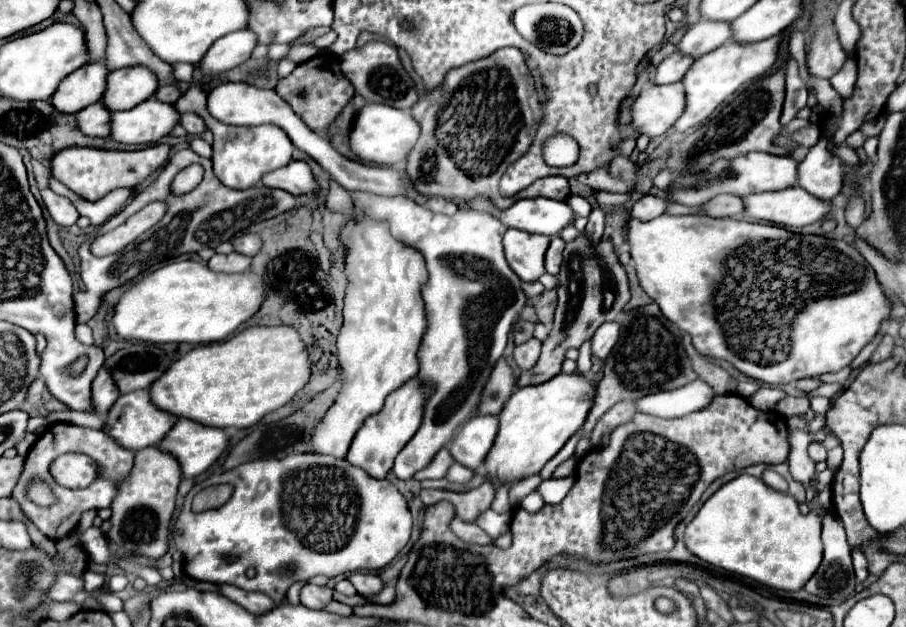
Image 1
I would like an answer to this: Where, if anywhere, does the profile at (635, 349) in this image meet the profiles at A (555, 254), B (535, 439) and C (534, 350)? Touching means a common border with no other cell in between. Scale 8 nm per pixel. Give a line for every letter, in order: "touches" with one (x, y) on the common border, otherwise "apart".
A: apart
B: touches (590, 408)
C: apart

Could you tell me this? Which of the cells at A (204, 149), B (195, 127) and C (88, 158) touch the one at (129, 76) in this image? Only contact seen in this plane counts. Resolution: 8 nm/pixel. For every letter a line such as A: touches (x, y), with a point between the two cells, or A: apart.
A: apart
B: apart
C: apart

